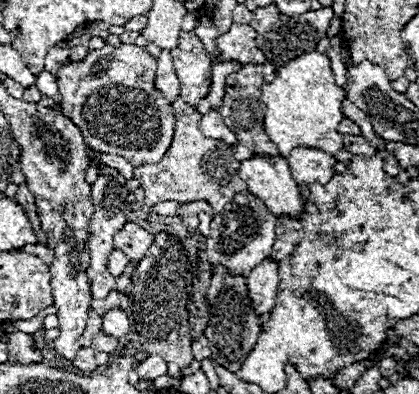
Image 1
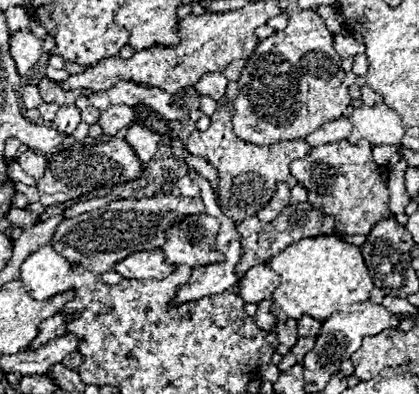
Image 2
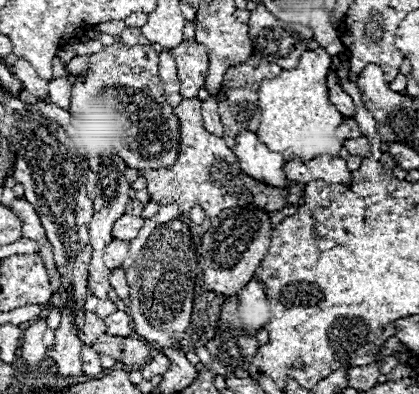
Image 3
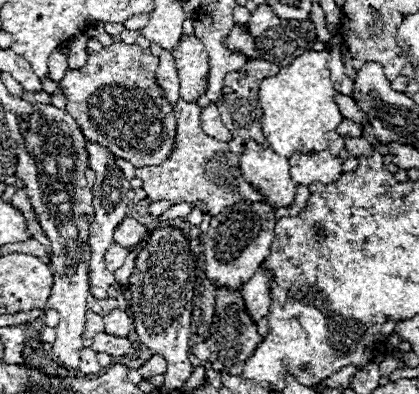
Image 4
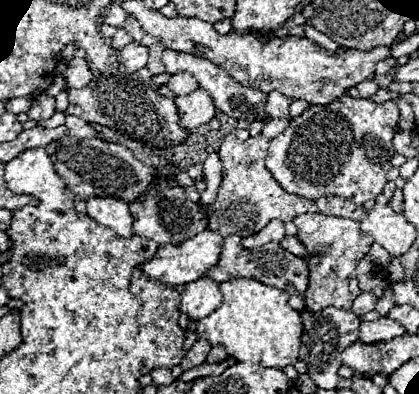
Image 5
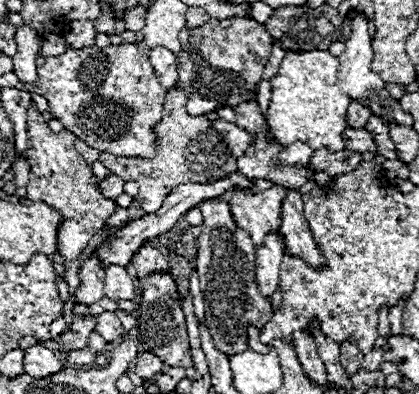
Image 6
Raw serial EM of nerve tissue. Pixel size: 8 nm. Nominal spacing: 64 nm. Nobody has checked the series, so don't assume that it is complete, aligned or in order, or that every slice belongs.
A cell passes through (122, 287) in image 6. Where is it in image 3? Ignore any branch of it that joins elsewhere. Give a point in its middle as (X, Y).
(117, 251)

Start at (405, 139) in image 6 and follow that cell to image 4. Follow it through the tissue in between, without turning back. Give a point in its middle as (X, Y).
(405, 157)

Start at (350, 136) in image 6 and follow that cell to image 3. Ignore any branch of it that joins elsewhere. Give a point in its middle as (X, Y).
(361, 147)

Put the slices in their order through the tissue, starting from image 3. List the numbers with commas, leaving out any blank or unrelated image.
3, 4, 1, 5, 2, 6

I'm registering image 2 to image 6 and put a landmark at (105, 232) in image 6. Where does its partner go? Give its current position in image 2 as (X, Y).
(158, 99)

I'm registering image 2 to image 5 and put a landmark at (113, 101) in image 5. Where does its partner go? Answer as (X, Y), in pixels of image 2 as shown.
(77, 170)

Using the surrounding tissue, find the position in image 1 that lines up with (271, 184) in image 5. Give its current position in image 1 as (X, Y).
(172, 146)

